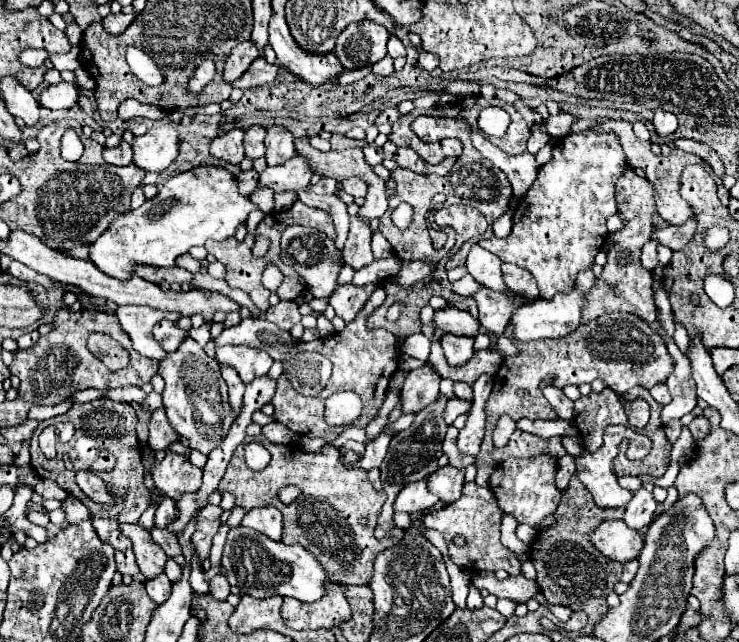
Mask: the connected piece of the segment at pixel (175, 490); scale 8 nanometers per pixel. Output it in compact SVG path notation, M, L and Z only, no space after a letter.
M167 453L165 459L151 469L151 479L159 491L163 491L173 501L179 501L181 495L193 493L201 487L203 471L193 467L187 457L177 453Z

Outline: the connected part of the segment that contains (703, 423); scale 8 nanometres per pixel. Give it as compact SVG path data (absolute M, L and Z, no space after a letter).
M701 415L701 417L695 417L691 423L689 423L689 429L693 433L695 439L699 437L705 437L705 433L709 433L709 421Z

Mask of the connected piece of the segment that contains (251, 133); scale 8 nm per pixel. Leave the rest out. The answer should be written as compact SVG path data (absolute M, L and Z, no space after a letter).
M253 125L245 131L243 137L243 147L245 147L245 157L247 159L257 159L263 157L263 137L265 137L265 129L259 125Z

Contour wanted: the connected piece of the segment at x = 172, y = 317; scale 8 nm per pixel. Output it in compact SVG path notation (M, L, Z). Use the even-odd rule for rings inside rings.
M125 305L115 311L115 317L119 319L123 331L133 341L133 349L149 359L163 359L165 351L159 349L159 345L153 341L153 325L162 319L177 322L181 317L179 312L157 311L153 307L137 307L137 305Z

